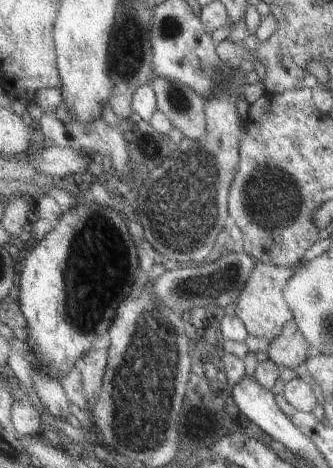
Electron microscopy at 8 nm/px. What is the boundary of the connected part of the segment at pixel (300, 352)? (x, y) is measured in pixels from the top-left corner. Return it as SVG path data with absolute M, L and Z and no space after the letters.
M290 320L278 337L270 341L267 354L270 360L282 369L296 368L302 364L308 355L309 345L306 338L300 333L296 322Z

